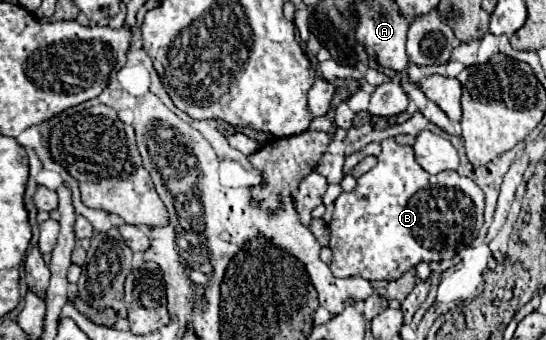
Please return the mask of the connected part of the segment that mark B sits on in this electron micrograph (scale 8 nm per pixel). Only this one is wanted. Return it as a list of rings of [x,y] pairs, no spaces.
[[[386,139],[380,143],[382,153],[378,155],[378,165],[372,167],[358,179],[358,185],[350,193],[342,193],[336,199],[330,229],[330,249],[334,259],[330,263],[330,271],[334,277],[364,277],[368,281],[374,279],[400,279],[408,269],[418,263],[444,261],[458,255],[462,247],[468,247],[484,223],[484,193],[482,189],[468,177],[456,171],[442,171],[438,175],[426,173],[418,161],[414,159],[414,149],[408,145],[398,145],[394,139]]]

